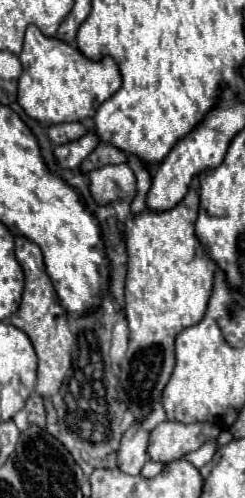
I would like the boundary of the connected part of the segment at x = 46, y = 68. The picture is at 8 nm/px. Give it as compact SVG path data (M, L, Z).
M37 26L27 28L19 60L23 64L23 74L19 78L17 102L23 106L27 116L39 124L53 126L63 122L81 122L89 116L93 118L97 108L121 88L121 74L111 58L93 62L77 48L57 38L43 36Z

